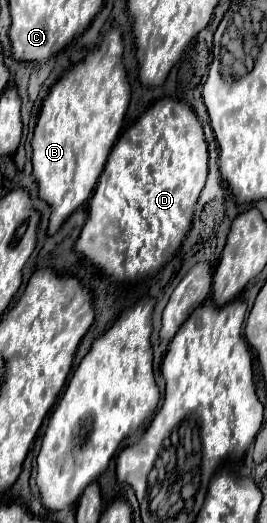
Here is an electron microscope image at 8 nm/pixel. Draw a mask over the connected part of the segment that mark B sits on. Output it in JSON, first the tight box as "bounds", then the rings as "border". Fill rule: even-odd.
{"bounds":[32,30,130,236],"border":[[[110,30],[100,46],[86,56],[84,62],[76,64],[68,70],[50,90],[42,104],[42,112],[32,138],[32,164],[34,164],[34,180],[38,184],[38,196],[50,206],[50,224],[48,236],[56,234],[64,220],[80,208],[94,192],[94,186],[104,170],[106,158],[120,135],[124,122],[124,114],[130,102],[130,88],[126,80],[126,70],[122,66],[122,36],[118,30]]]}

